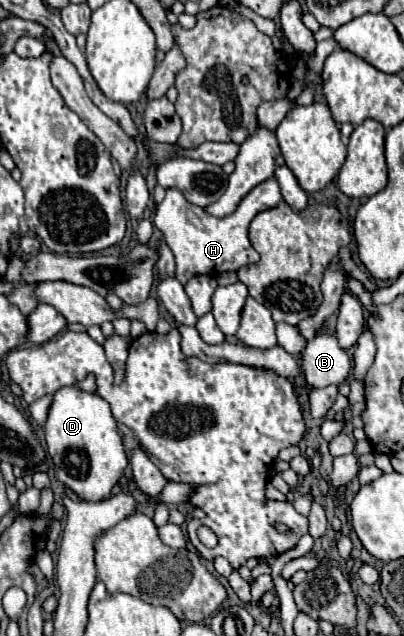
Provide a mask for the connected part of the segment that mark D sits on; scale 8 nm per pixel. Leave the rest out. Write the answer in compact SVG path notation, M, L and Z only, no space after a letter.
M72 386L60 388L54 394L48 420L44 424L44 436L56 466L58 482L86 502L102 502L112 496L112 488L122 480L128 466L128 454L106 400Z

